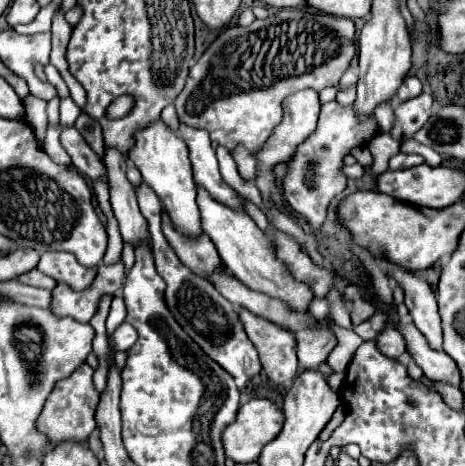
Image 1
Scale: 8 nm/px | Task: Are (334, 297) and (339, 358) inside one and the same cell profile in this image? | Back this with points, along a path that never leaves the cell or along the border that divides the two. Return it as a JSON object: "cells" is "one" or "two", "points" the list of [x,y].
{"cells":"two","points":[[329,316],[335,321],[336,324],[338,324],[338,326],[341,326],[342,328],[349,328],[350,330],[354,329]]}

